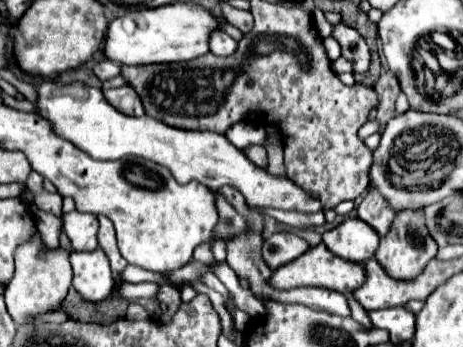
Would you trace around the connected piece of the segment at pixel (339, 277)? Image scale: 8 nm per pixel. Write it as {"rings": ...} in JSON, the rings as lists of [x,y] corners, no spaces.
{"rings":[[[324,243],[316,245],[314,249],[308,249],[306,253],[302,253],[298,259],[294,259],[292,263],[282,265],[280,269],[276,269],[272,273],[272,285],[278,289],[292,289],[292,287],[324,287],[324,289],[332,289],[338,293],[352,293],[356,291],[362,283],[366,281],[366,271],[364,271],[364,263],[350,263],[346,259],[340,259],[338,255],[334,255]]]}

